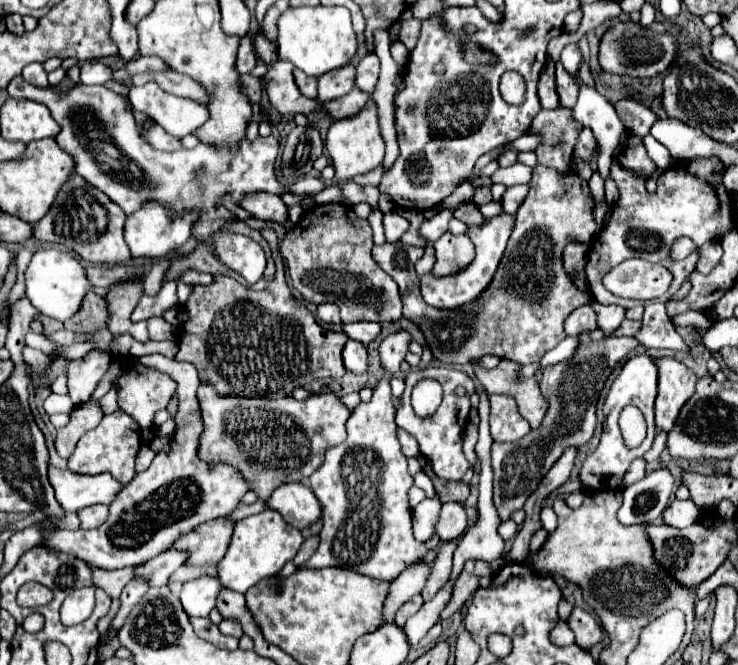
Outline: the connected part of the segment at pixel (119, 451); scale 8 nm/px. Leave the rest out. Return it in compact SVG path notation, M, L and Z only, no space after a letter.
M114 411L110 415L104 415L100 425L92 431L88 431L76 445L74 453L68 459L68 469L80 475L100 475L110 473L114 479L118 479L122 485L130 483L136 475L134 461L140 449L140 427L138 423L126 415L124 411Z

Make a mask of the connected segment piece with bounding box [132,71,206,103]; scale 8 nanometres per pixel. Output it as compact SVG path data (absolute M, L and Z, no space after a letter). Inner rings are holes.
M144 71L144 73L136 75L132 81L134 81L134 85L146 85L146 83L154 81L166 93L172 93L172 95L178 95L178 97L188 97L188 99L206 103L204 89L196 81L192 81L190 77L178 75L174 71Z

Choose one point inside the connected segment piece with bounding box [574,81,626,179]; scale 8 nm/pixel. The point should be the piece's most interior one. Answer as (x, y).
(593, 110)

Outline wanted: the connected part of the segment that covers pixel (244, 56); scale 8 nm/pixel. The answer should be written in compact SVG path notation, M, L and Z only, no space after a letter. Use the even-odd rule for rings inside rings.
M244 37L240 41L240 49L238 49L238 59L236 59L236 69L244 75L250 73L258 63L258 55L254 51L254 45L250 41L250 37Z

